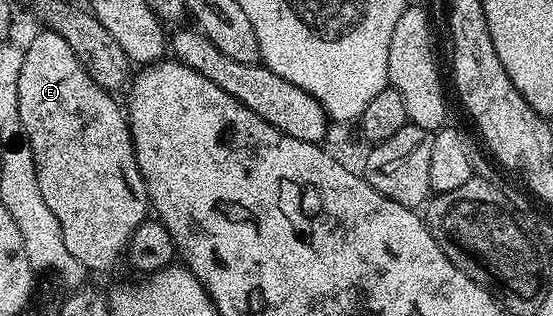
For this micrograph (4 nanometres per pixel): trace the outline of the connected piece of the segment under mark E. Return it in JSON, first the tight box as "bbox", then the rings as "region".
{"bbox":[19,27,151,271],"region":[[[48,27],[42,30],[42,33],[37,33],[30,39],[29,45],[24,46],[23,68],[19,71],[19,119],[25,132],[25,139],[31,147],[31,155],[35,155],[39,191],[43,195],[43,203],[47,203],[47,207],[51,207],[51,212],[55,214],[55,219],[59,219],[59,228],[63,231],[63,243],[67,246],[67,251],[71,251],[71,255],[75,255],[75,259],[83,263],[86,271],[109,269],[120,257],[123,257],[128,250],[129,240],[133,238],[133,232],[147,220],[151,213],[145,180],[139,171],[139,163],[135,159],[135,147],[131,139],[127,113],[122,106],[121,109],[117,106],[117,101],[113,98],[116,96],[110,90],[99,87],[99,83],[95,83],[95,79],[87,75],[83,63],[79,63],[75,51],[71,51],[71,46],[67,43],[67,39],[63,39],[63,35],[53,32]]]}

